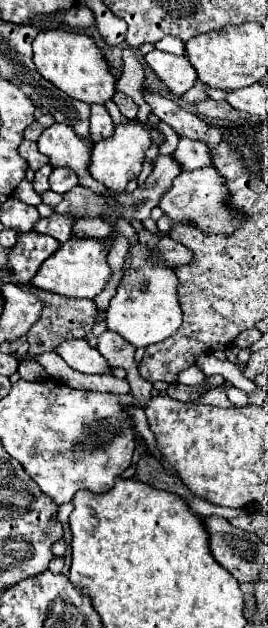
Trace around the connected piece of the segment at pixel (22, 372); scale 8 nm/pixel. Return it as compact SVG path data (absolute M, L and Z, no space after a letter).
M20 361L20 367L18 367L18 375L24 379L24 381L40 381L40 379L48 379L46 371L36 363L36 361Z

